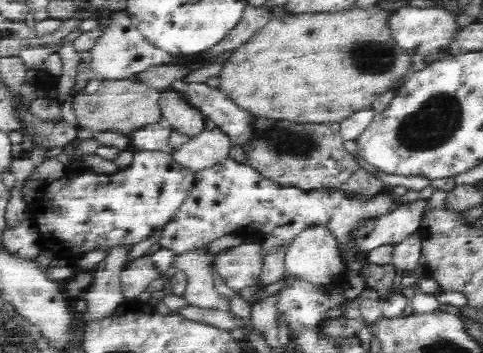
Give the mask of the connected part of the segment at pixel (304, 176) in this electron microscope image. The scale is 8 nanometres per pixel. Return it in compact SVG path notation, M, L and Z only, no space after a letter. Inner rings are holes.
M257 119L252 121L252 139L243 146L244 163L254 167L267 179L280 186L295 186L303 191L339 190L346 197L371 201L387 192L398 207L409 207L411 202L397 197L392 189L387 187L377 175L367 172L357 164L357 159L343 148L343 137L340 133L340 123L325 125L297 124L291 121L269 121Z

